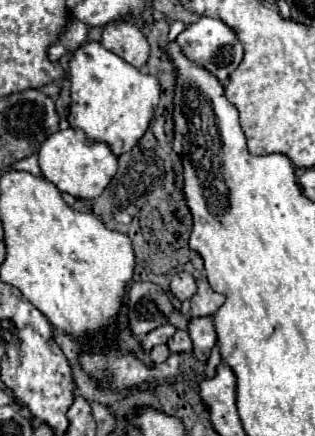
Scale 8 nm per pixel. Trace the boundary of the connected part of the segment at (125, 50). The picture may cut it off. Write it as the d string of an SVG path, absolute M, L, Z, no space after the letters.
M128 18L110 22L102 32L102 46L120 58L124 58L134 68L140 68L148 60L148 42L140 28Z

